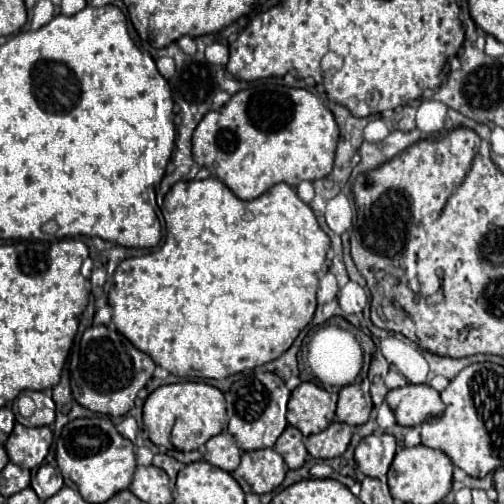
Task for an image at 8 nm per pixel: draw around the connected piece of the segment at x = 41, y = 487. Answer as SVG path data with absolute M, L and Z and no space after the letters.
M48 463L40 465L40 469L38 469L38 473L34 475L34 481L32 481L32 489L36 491L40 501L46 501L54 493L58 493L62 487L64 487L64 479L62 479L60 471L56 467L48 465Z

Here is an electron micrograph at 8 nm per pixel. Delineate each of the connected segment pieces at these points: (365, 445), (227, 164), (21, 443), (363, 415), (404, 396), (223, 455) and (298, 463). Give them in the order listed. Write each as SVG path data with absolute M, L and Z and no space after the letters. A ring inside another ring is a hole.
M372 433L360 441L354 459L358 469L368 477L386 477L396 453L396 439L390 433Z
M258 83L238 91L220 111L208 111L192 135L192 155L200 167L206 167L212 177L220 179L238 199L250 201L260 197L276 183L296 187L300 181L324 179L334 165L338 143L338 125L330 109L308 89L294 89L274 83Z
M16 423L4 447L12 463L24 469L34 469L44 461L50 445L52 445L50 427L32 427L30 429L30 427Z
M352 383L340 391L336 419L340 423L348 423L350 427L358 427L368 421L370 409L372 409L372 403L364 397L360 385Z
M404 385L388 391L386 403L392 407L398 425L416 427L430 417L436 417L444 411L440 393L430 385Z
M222 431L204 445L204 459L224 471L234 471L240 465L240 455L242 451L228 431Z
M288 425L284 429L284 433L278 437L274 449L282 455L288 469L298 469L306 463L308 451L306 451L306 445L304 445L304 435L296 427Z

